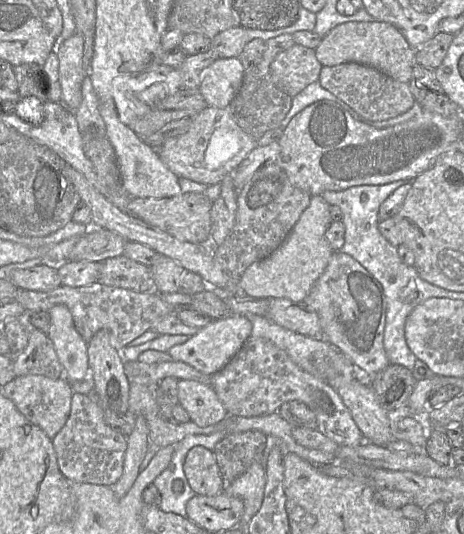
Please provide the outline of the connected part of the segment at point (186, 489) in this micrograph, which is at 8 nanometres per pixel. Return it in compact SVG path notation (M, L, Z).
M216 432L209 435L187 435L175 445L170 464L153 482L162 495L160 510L187 517L186 504L197 495L189 485L183 469L187 453L194 446L204 446L214 451L217 442L226 435L226 432Z

